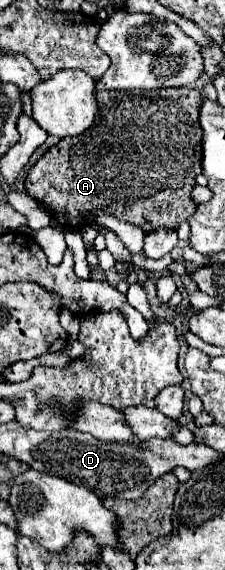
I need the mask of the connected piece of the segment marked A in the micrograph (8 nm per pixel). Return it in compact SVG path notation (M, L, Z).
M152 88L152 90L98 90L96 92L96 100L98 100L98 114L94 124L82 132L80 136L68 136L62 138L56 146L52 146L26 174L24 186L26 186L26 194L32 196L46 212L50 212L50 216L64 228L64 230L76 230L82 232L88 224L94 222L94 216L100 212L112 214L118 220L130 222L138 228L142 228L146 234L156 230L156 228L166 228L166 230L176 230L194 210L196 210L196 202L192 200L192 188L196 186L196 176L200 174L200 160L202 160L202 130L198 124L198 108L202 102L202 94L198 90L192 88Z

